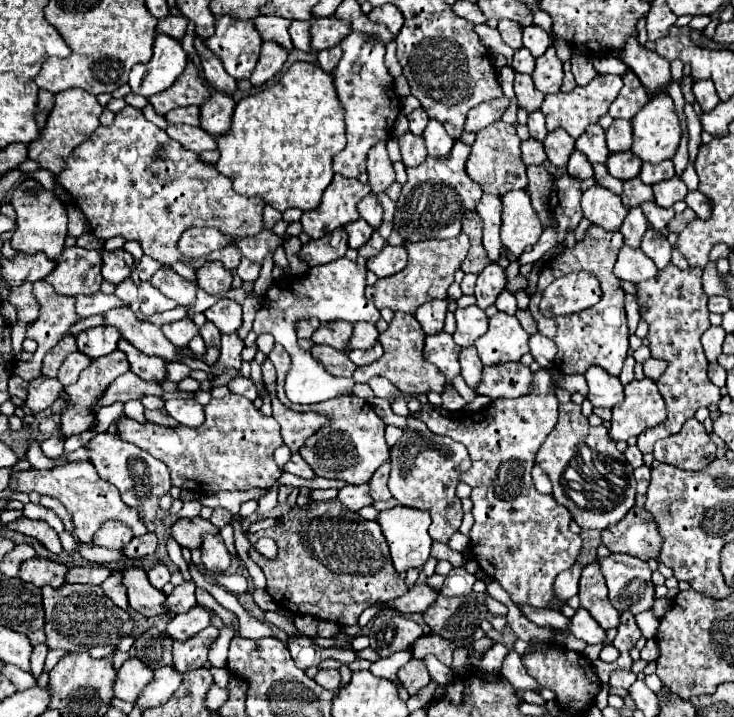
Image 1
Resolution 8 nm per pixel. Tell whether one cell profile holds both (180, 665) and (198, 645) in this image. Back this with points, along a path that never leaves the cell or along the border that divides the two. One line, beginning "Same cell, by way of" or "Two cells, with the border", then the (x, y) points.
Same cell, by way of (180, 660), (190, 655)

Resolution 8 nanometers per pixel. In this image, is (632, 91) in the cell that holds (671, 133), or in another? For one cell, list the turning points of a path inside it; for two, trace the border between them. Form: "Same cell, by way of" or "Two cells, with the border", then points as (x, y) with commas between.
Two cells, with the border (631, 120), (635, 117), (635, 114), (637, 114), (637, 112), (641, 110), (641, 108), (644, 108), (647, 105), (648, 99)

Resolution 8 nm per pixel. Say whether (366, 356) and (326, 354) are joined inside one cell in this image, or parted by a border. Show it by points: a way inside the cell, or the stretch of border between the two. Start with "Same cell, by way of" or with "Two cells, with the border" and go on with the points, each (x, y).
Two cells, with the border (348, 351), (349, 358), (358, 367)

